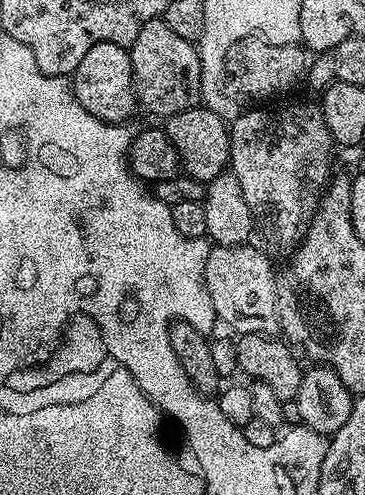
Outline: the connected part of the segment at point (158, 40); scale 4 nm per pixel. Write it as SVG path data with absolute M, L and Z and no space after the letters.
M153 18L143 24L128 51L133 69L133 89L137 91L142 111L150 110L161 120L167 120L172 114L190 110L201 102L201 58L197 55L197 47L167 28L164 20Z

